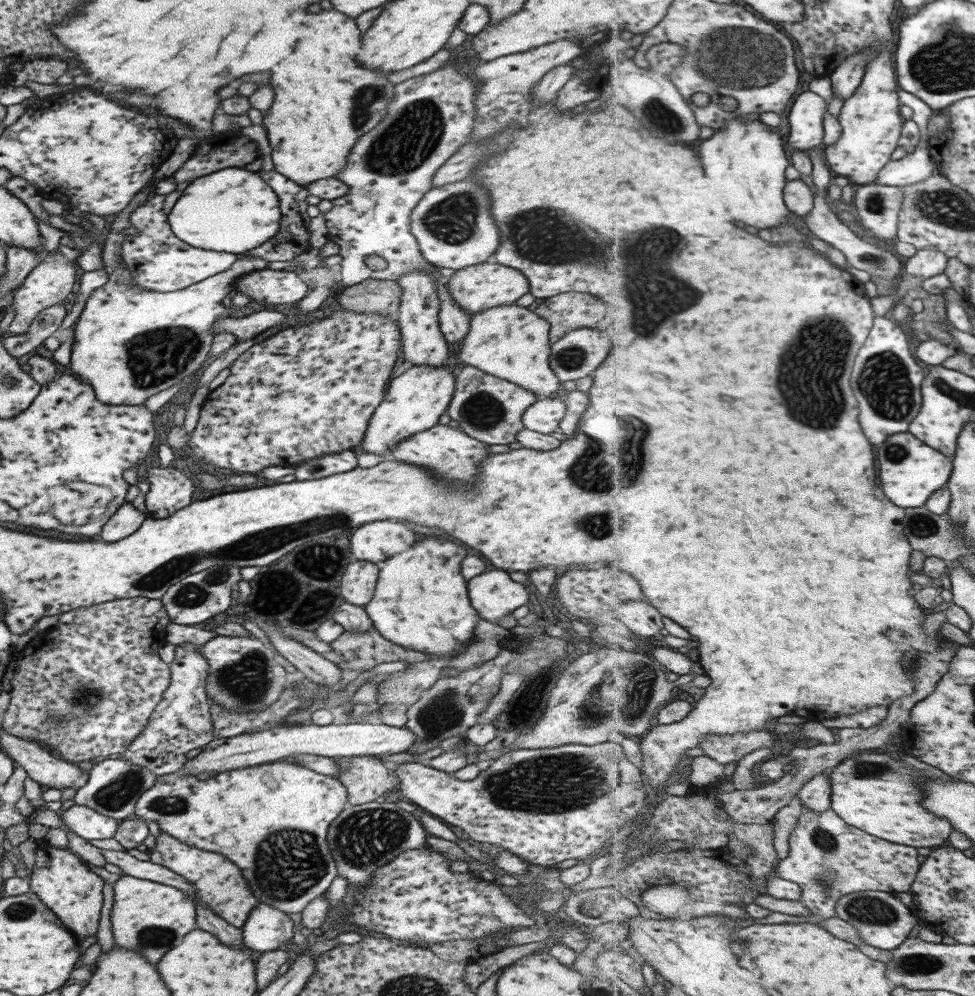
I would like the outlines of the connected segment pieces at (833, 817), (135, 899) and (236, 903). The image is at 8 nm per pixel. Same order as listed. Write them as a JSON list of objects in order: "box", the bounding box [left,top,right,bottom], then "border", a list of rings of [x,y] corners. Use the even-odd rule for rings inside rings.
[{"box":[774,806,922,922],"border":[[[806,806],[803,809],[797,828],[790,838],[791,852],[787,858],[778,862],[774,876],[800,883],[804,896],[801,901],[811,910],[809,922],[819,922],[825,918],[838,916],[838,902],[848,894],[863,890],[879,890],[883,892],[910,893],[914,882],[918,878],[922,863],[919,862],[919,852],[914,846],[900,845],[889,842],[884,838],[875,838],[863,830],[849,826],[832,808],[826,812],[815,812]]]},{"box":[111,875,195,964],"border":[[[121,875],[112,884],[113,908],[111,908],[111,928],[115,946],[135,950],[143,954],[151,964],[155,964],[179,938],[195,928],[195,909],[192,898],[184,892],[173,890],[171,886],[149,880],[141,880]],[[181,908],[181,918],[169,910]]]},{"box":[147,831,258,928],"border":[[[163,831],[155,837],[154,843],[154,848],[147,852],[152,863],[182,876],[196,888],[196,897],[203,900],[205,906],[209,906],[219,918],[225,918],[231,926],[240,928],[258,900],[249,892],[247,881],[235,864],[231,864],[222,854],[187,846]]]}]

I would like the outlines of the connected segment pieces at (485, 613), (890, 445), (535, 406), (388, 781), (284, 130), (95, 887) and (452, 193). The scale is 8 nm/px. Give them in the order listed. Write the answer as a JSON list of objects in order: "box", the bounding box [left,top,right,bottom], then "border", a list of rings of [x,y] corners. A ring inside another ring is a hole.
[{"box":[467,569,529,630],"border":[[[499,569],[478,574],[467,582],[467,594],[479,618],[496,620],[508,630],[516,626],[512,612],[529,600],[527,591],[523,583],[509,579],[508,572]]]},{"box":[879,431,954,508],"border":[[[911,431],[891,436],[879,450],[879,462],[887,496],[903,508],[925,507],[931,496],[947,488],[954,470],[954,460],[935,450],[935,447],[927,446],[923,440],[913,436]]]},{"box":[522,396,565,435],"border":[[[556,396],[538,398],[522,414],[522,425],[525,429],[546,435],[558,430],[559,421],[565,414],[565,403]]]},{"box":[335,757,399,804],"border":[[[341,757],[335,761],[338,766],[338,776],[335,779],[346,788],[347,804],[374,801],[399,782],[391,768],[383,765],[376,757]]]},{"box":[256,10,394,188],"border":[[[323,10],[319,14],[307,14],[307,18],[303,20],[303,38],[301,44],[295,44],[295,50],[277,66],[273,66],[269,70],[269,82],[267,86],[273,90],[273,102],[269,106],[269,110],[263,113],[260,120],[256,120],[263,125],[269,146],[271,146],[271,162],[275,172],[282,174],[285,178],[294,181],[295,184],[306,188],[306,186],[314,180],[334,177],[342,168],[348,155],[349,149],[353,143],[359,138],[359,135],[365,134],[371,130],[378,122],[387,114],[387,103],[391,100],[394,93],[394,85],[387,81],[385,75],[387,72],[373,72],[366,68],[361,68],[356,60],[356,53],[359,52],[359,42],[361,42],[361,31],[356,27],[356,22],[353,19],[335,12],[335,10]]]},{"box":[27,839,103,940],"border":[[[41,839],[33,852],[34,862],[27,879],[29,890],[63,922],[67,930],[71,930],[71,934],[75,934],[77,940],[95,934],[102,907],[103,880],[89,870],[79,855],[72,854],[69,849],[55,848]]]},{"box":[408,176,499,270],"border":[[[470,176],[441,187],[433,187],[425,192],[411,209],[408,224],[409,232],[416,240],[421,257],[432,266],[451,268],[451,270],[459,270],[485,262],[499,244],[499,234],[490,215],[489,202],[488,192],[480,184],[470,180]]]}]

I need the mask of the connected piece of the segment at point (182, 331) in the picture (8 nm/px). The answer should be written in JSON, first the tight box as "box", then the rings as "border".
{"box":[70,208,268,405],"border":[[[125,208],[116,214],[107,239],[101,244],[102,269],[106,272],[107,280],[93,290],[85,301],[83,310],[73,326],[73,342],[70,350],[71,373],[77,374],[78,378],[81,376],[80,379],[87,380],[96,398],[103,404],[110,405],[141,405],[148,396],[178,384],[185,376],[195,372],[208,356],[214,335],[214,332],[210,330],[212,324],[217,319],[231,316],[232,310],[228,309],[229,307],[223,307],[221,300],[224,296],[231,295],[232,282],[243,274],[265,269],[268,265],[266,260],[259,257],[239,256],[227,270],[217,272],[181,290],[153,292],[140,289],[130,283],[129,271],[119,256],[124,236],[119,235],[118,232],[129,227],[127,220],[129,213]]]}

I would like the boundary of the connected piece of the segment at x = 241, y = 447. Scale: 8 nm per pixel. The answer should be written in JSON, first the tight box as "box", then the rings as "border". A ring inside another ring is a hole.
{"box":[187,308,401,474],"border":[[[340,308],[323,320],[303,321],[291,327],[281,328],[279,332],[267,337],[265,340],[254,343],[247,351],[240,354],[228,367],[229,375],[224,382],[210,391],[200,406],[198,421],[188,438],[187,446],[192,454],[209,466],[223,468],[235,472],[249,472],[255,474],[267,466],[299,466],[307,458],[319,457],[321,454],[338,453],[342,450],[351,450],[360,444],[367,423],[381,402],[387,383],[391,378],[391,368],[395,366],[397,352],[401,348],[398,324],[396,318],[387,314],[376,314],[374,311],[353,312]]]}

